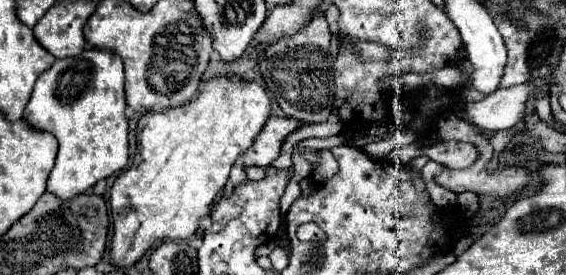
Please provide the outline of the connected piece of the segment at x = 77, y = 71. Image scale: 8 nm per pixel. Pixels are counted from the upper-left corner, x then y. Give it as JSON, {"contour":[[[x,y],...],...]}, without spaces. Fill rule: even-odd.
{"contour":[[[94,47],[84,49],[78,57],[58,59],[48,71],[44,71],[32,91],[32,97],[24,109],[24,121],[38,131],[52,133],[58,139],[58,157],[50,173],[46,191],[68,199],[86,193],[100,179],[106,179],[122,171],[128,163],[128,121],[124,115],[126,95],[124,95],[124,65],[116,53],[100,51]]]}

